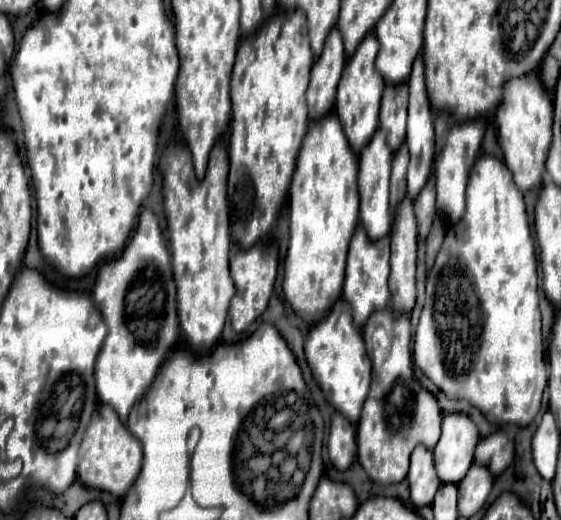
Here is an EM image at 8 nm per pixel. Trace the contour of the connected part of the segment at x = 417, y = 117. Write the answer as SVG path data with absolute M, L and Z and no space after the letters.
M418 57L412 67L412 75L408 81L410 89L410 105L408 105L408 149L410 149L410 165L408 165L408 197L412 201L416 199L416 193L424 187L424 181L428 181L432 173L432 153L436 153L436 133L434 133L434 115L430 111L430 101L426 95L426 85L424 85L424 63Z

